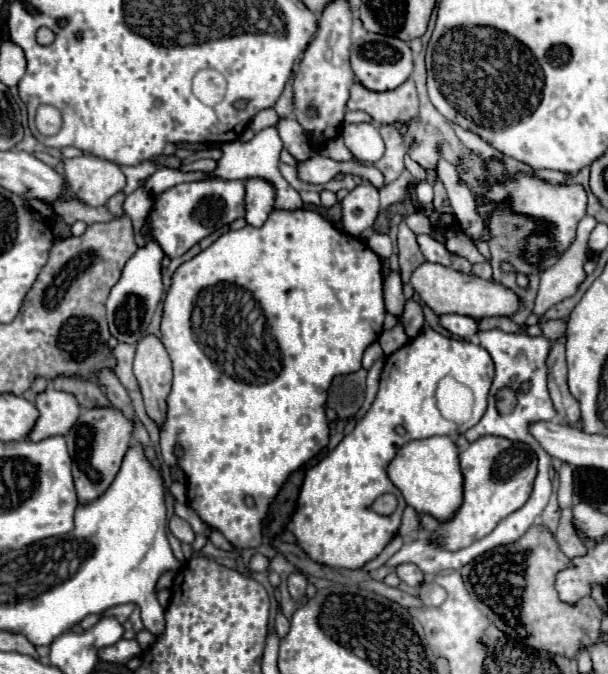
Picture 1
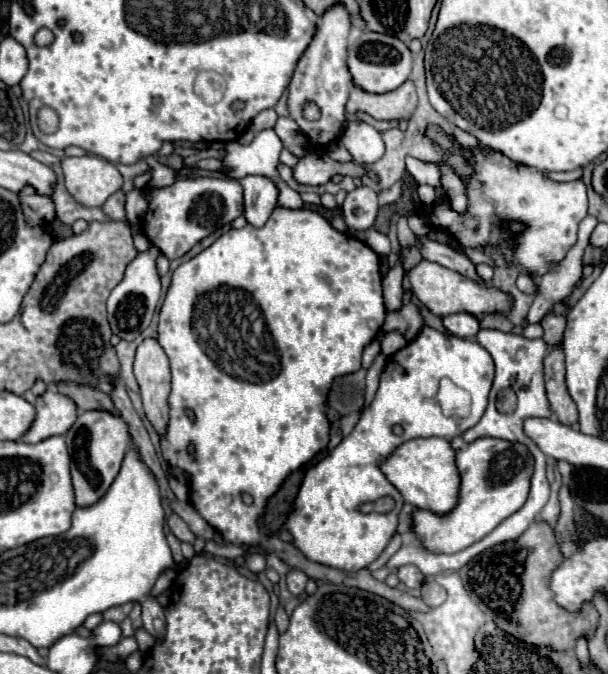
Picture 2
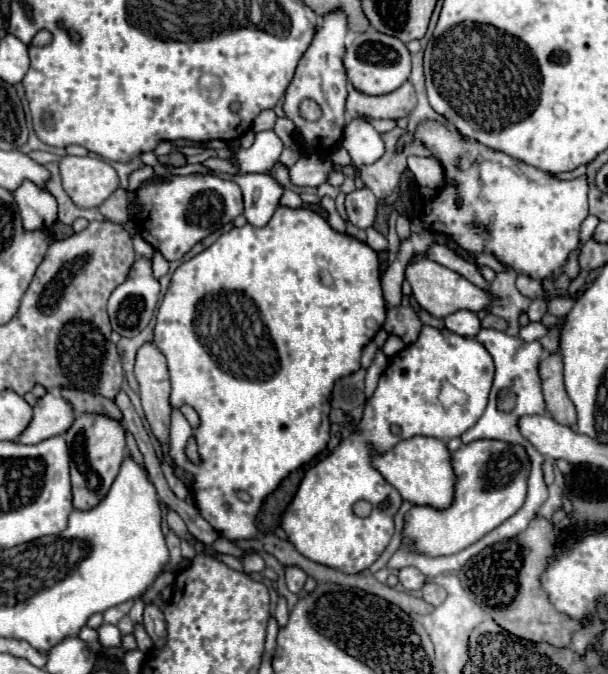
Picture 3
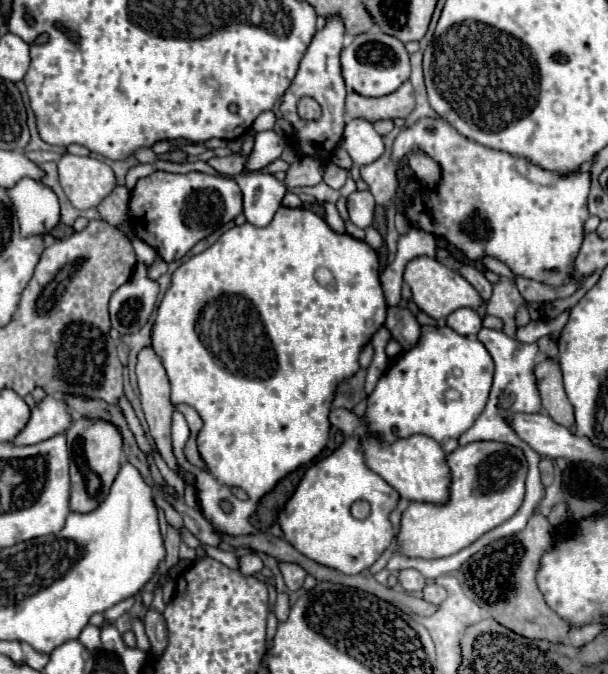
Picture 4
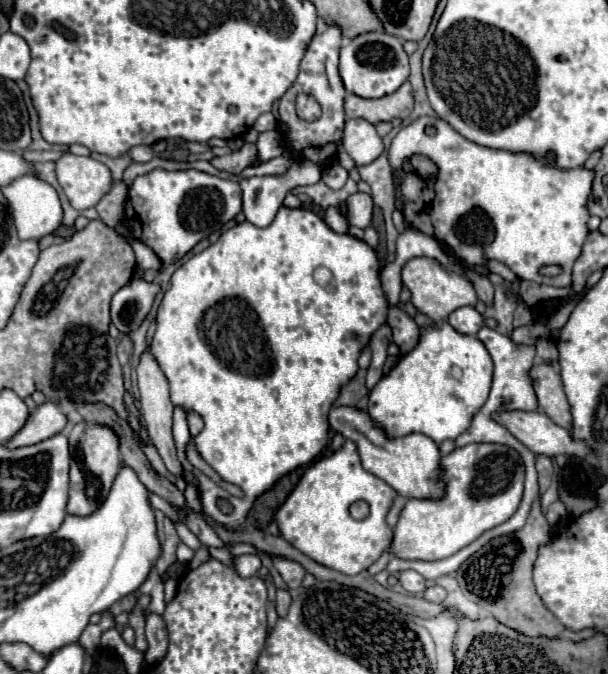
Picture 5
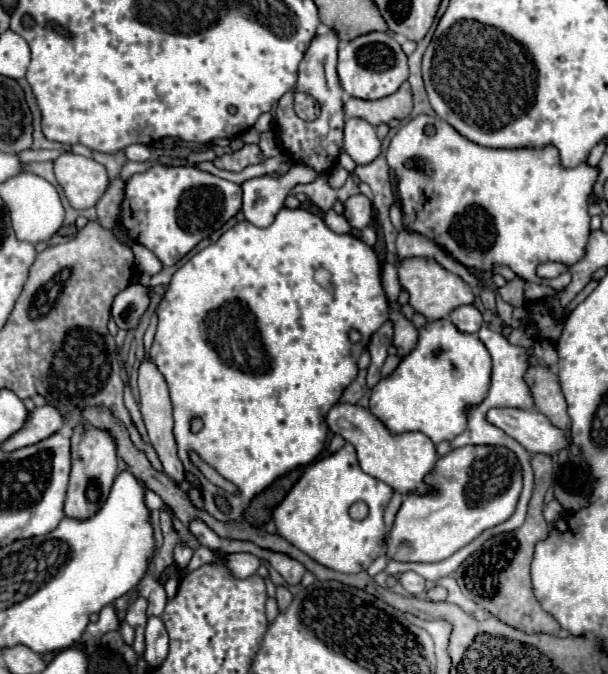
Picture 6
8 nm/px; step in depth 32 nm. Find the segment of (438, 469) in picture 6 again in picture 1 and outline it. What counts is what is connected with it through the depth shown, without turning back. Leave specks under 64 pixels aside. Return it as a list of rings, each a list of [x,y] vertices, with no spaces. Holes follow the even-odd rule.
[[[482,436],[472,442],[468,450],[460,452],[460,470],[464,476],[464,498],[454,516],[448,520],[438,520],[430,514],[418,514],[420,530],[430,534],[432,544],[448,552],[456,552],[484,538],[500,520],[524,506],[536,476],[536,456],[522,442],[512,442],[498,436]]]

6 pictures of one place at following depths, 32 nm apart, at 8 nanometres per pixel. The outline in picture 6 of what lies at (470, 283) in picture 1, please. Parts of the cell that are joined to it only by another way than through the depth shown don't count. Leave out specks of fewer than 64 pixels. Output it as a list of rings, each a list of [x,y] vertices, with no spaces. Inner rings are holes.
[[[398,258],[396,260],[398,266],[398,280],[400,286],[410,294],[410,306],[426,316],[428,320],[440,320],[446,314],[450,314],[454,308],[462,306],[462,304],[470,304],[474,300],[472,288],[456,274],[448,272],[444,266],[440,266],[434,258]]]

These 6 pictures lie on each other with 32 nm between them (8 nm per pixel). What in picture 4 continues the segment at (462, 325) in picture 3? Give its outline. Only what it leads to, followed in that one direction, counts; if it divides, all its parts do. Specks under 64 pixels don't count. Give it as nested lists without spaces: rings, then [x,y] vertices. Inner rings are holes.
[[[458,308],[456,312],[452,312],[448,318],[446,318],[446,324],[456,330],[458,334],[464,334],[464,336],[474,336],[480,332],[482,328],[482,318],[476,310],[472,308]]]

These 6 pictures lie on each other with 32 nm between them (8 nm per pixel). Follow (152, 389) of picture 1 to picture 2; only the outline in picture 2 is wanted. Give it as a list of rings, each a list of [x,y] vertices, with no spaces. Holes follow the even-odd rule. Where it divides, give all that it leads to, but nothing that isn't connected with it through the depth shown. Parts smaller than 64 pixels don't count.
[[[148,338],[138,346],[134,376],[140,384],[146,418],[154,426],[156,434],[164,438],[168,428],[168,412],[170,412],[170,406],[168,406],[170,368],[168,368],[168,358],[164,356],[164,350],[154,338]]]

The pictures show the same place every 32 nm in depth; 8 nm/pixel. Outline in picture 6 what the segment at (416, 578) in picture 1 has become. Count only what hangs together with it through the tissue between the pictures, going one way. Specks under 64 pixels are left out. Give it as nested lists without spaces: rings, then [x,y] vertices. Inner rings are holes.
[[[404,572],[404,576],[400,576],[400,584],[412,596],[422,596],[426,590],[426,580],[416,572]]]

